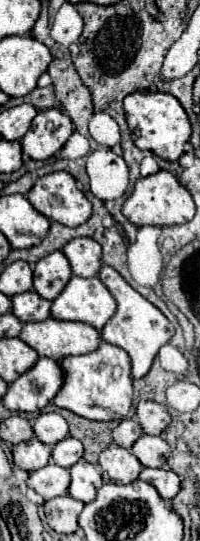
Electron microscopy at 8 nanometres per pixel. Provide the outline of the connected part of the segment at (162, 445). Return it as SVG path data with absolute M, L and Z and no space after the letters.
M142 435L134 447L132 453L138 457L138 461L144 467L164 467L168 457L172 455L172 447L162 439L162 437L152 437L152 435Z

